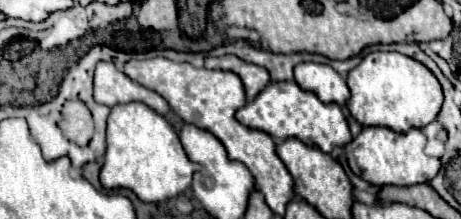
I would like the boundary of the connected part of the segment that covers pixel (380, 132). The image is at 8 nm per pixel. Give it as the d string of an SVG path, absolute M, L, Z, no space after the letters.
M366 126L356 138L352 138L352 142L344 146L344 158L356 176L374 186L412 186L432 180L440 170L440 160L426 156L424 146L426 136L418 128L412 128L406 134L398 134L390 128Z

